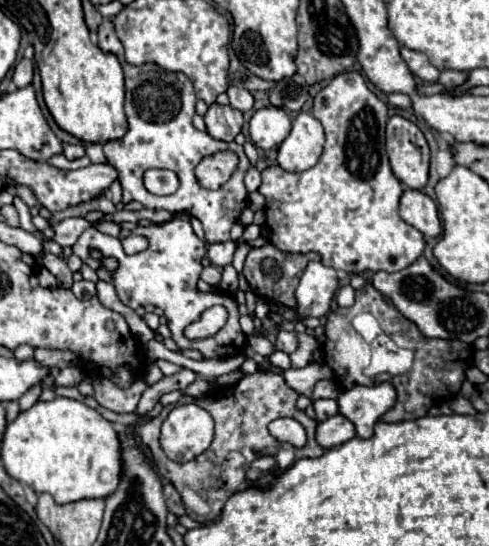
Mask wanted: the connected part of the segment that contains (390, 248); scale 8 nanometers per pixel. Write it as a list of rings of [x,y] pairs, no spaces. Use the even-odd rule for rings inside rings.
[[[356,71],[336,75],[324,89],[318,91],[312,105],[312,115],[322,123],[326,145],[320,161],[302,173],[288,173],[278,165],[262,171],[260,193],[266,197],[266,229],[268,241],[284,253],[316,251],[326,267],[344,273],[376,273],[402,271],[412,265],[424,251],[424,237],[418,229],[404,223],[398,213],[398,201],[404,185],[394,177],[384,149],[384,129],[388,121],[386,103],[374,95],[364,77]]]

